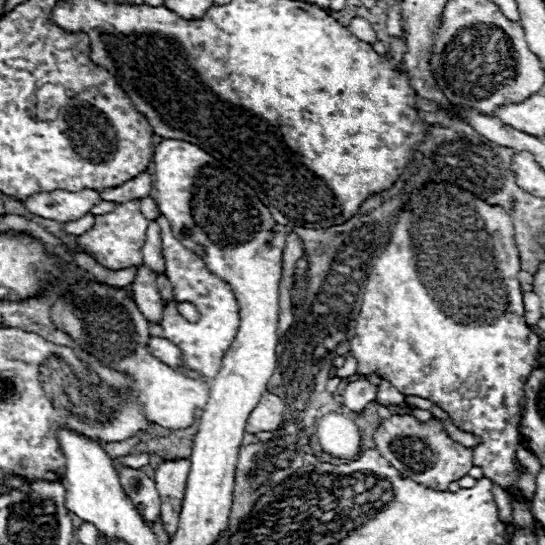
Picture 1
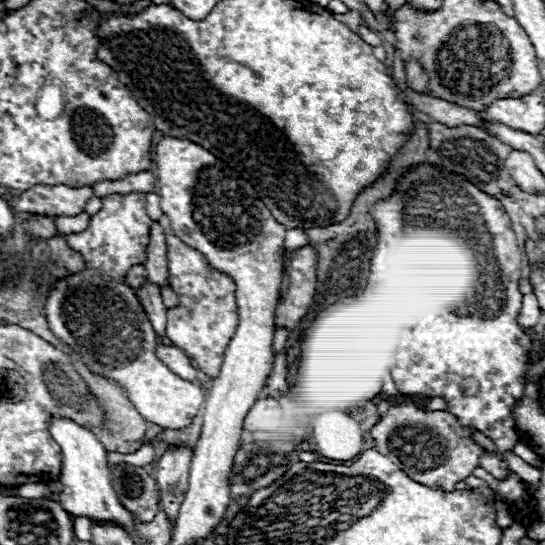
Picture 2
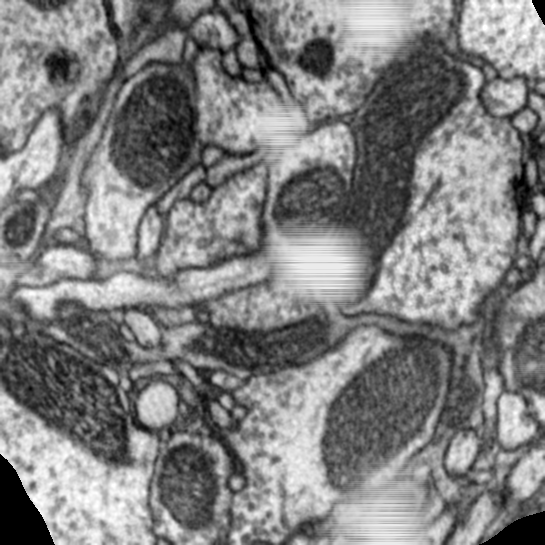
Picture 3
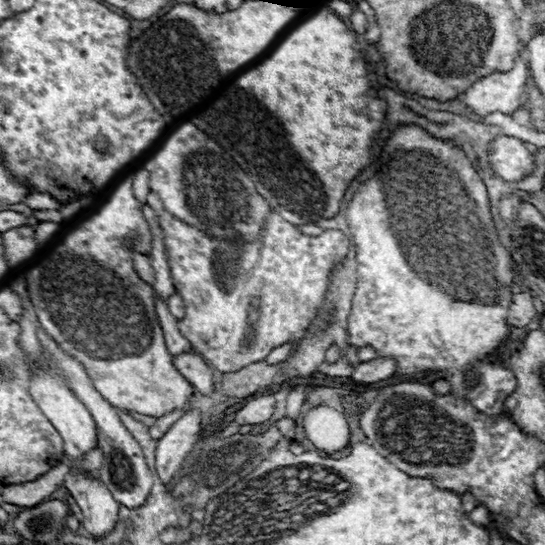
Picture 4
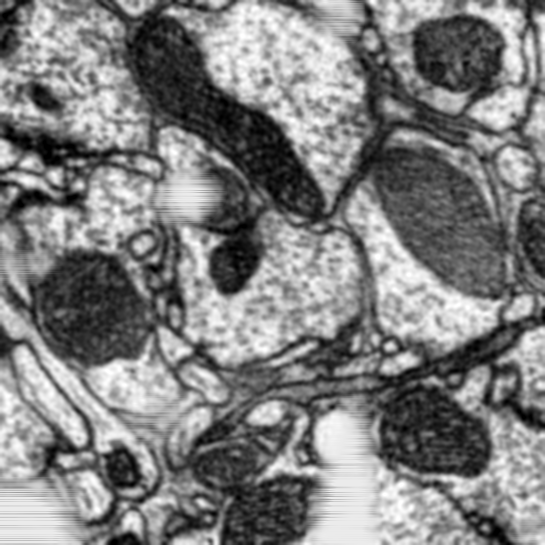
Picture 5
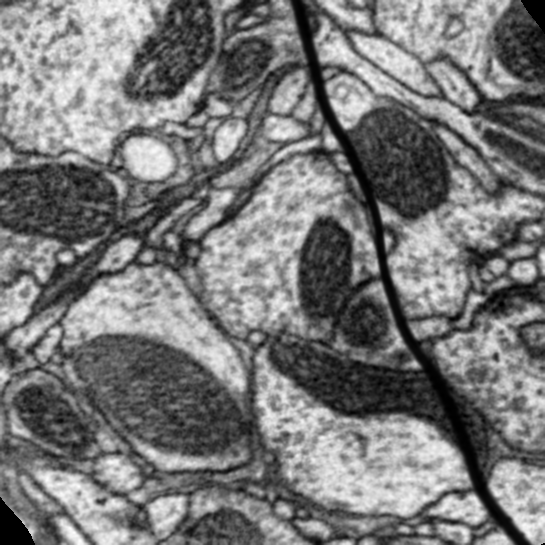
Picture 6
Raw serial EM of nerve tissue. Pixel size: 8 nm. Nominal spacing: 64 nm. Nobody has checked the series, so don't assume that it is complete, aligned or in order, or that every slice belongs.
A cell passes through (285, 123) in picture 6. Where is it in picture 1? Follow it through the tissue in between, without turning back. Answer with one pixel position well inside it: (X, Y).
(162, 349)

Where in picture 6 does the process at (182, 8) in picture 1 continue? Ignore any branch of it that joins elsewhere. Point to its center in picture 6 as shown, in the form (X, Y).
(472, 507)

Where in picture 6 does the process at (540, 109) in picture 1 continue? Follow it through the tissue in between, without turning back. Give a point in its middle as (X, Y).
(163, 513)

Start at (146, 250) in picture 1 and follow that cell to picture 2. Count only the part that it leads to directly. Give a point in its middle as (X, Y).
(157, 255)

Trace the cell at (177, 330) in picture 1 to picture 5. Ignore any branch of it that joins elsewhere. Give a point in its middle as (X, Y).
(251, 295)

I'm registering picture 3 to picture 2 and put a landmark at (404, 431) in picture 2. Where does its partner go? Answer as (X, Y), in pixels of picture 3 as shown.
(189, 463)

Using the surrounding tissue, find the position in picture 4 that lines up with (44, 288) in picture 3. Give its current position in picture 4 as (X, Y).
(179, 482)

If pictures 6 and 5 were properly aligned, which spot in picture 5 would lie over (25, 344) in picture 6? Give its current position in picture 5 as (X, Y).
(535, 317)

